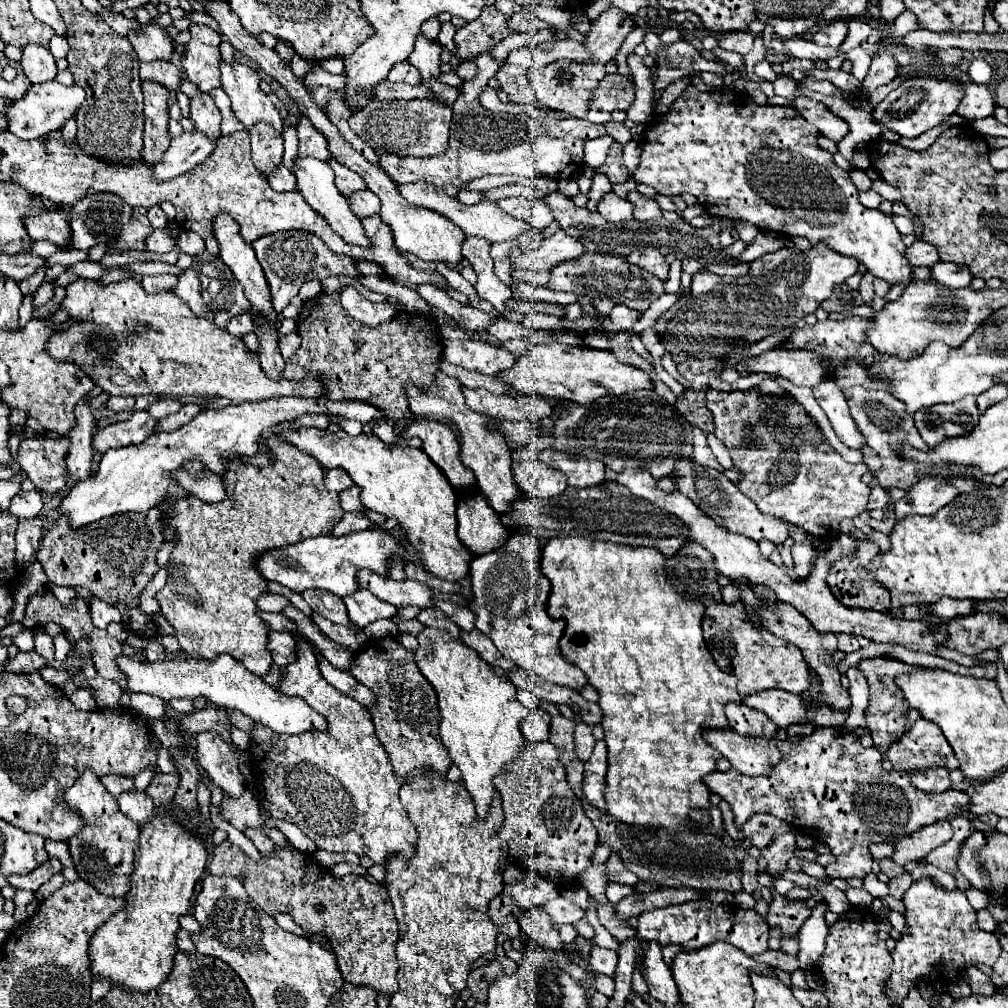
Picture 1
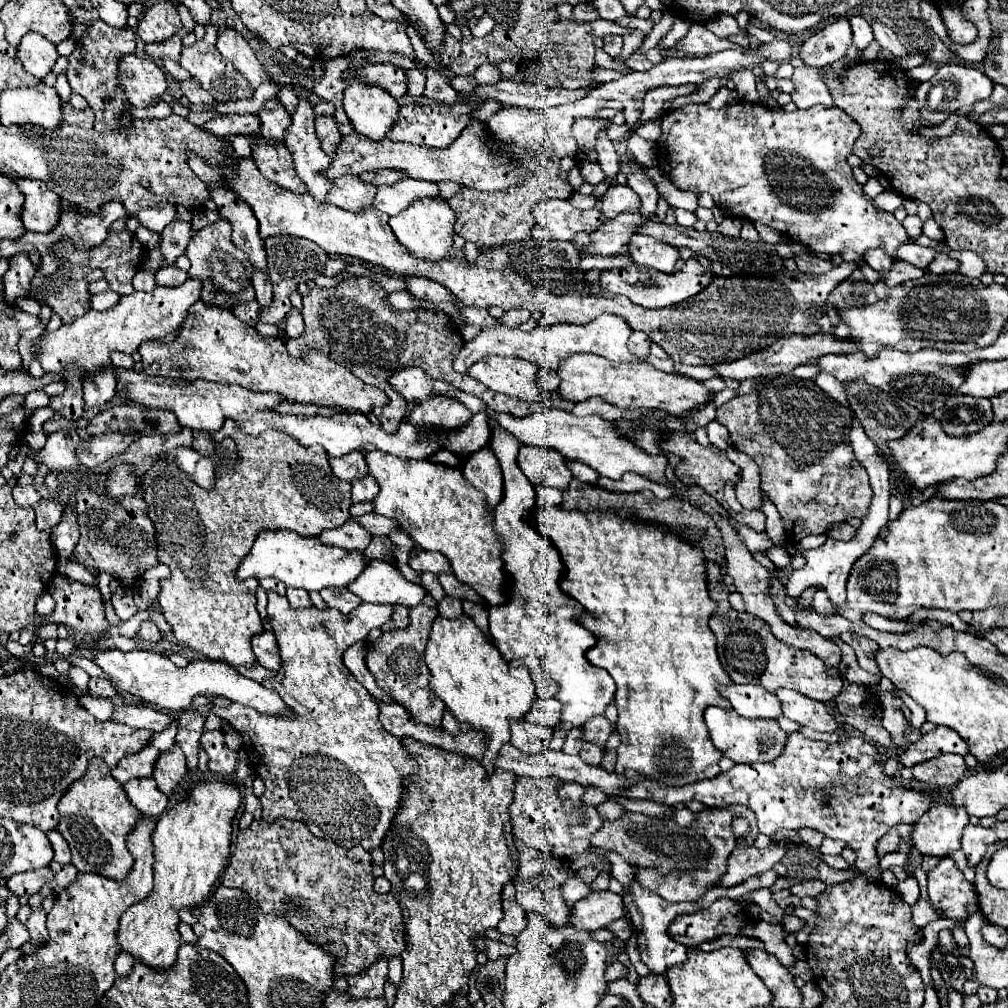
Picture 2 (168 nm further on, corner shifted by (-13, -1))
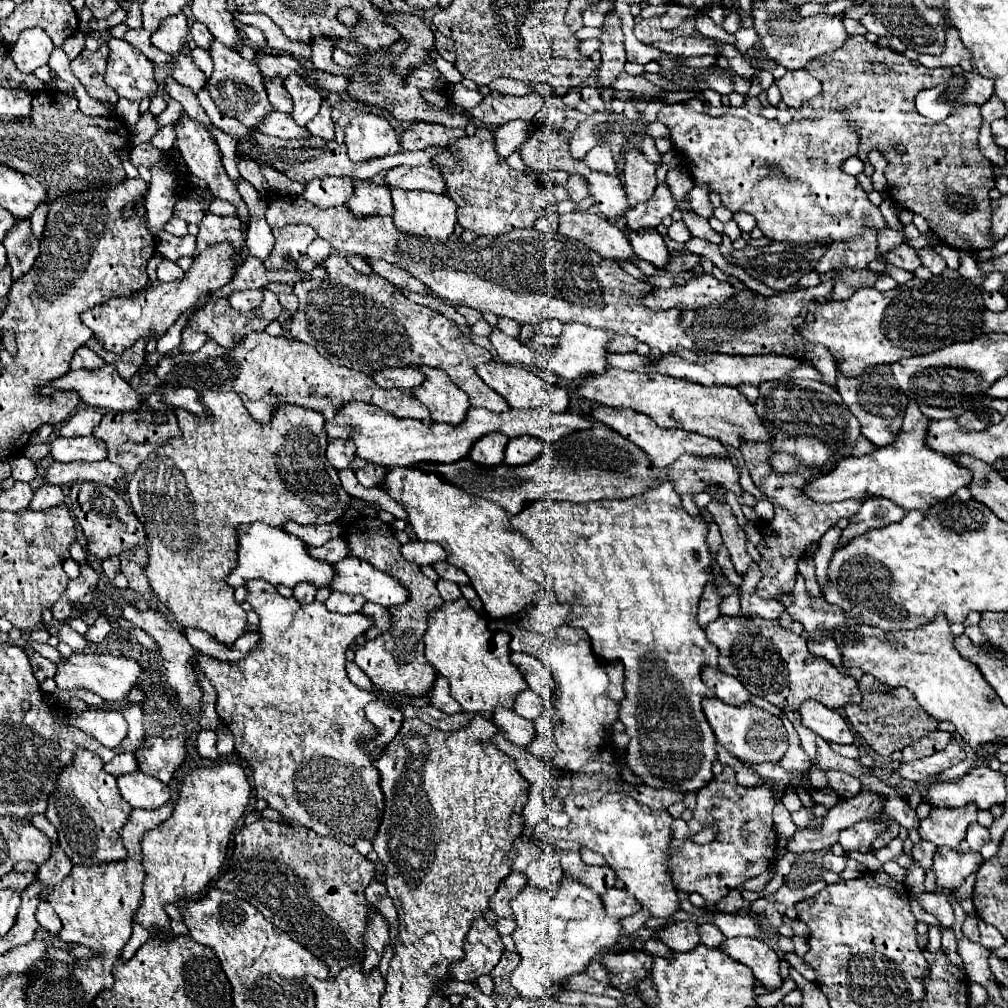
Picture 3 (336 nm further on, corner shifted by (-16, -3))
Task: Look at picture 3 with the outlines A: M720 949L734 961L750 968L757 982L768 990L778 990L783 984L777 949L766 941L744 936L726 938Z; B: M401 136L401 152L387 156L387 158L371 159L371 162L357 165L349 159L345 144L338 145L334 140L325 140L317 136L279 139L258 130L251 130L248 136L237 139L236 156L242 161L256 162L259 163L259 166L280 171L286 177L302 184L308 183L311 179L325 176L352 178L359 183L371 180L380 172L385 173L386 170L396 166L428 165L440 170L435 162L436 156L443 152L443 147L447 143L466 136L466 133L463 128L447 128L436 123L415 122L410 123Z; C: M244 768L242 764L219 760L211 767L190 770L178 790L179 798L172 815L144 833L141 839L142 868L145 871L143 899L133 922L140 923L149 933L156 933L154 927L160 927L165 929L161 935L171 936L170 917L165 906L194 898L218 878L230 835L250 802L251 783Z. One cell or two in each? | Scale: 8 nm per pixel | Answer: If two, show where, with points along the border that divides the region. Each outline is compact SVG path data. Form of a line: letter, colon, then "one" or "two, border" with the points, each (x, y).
A: one
B: two, border (442, 148), (440, 146), (428, 146), (417, 150), (402, 151)
C: one

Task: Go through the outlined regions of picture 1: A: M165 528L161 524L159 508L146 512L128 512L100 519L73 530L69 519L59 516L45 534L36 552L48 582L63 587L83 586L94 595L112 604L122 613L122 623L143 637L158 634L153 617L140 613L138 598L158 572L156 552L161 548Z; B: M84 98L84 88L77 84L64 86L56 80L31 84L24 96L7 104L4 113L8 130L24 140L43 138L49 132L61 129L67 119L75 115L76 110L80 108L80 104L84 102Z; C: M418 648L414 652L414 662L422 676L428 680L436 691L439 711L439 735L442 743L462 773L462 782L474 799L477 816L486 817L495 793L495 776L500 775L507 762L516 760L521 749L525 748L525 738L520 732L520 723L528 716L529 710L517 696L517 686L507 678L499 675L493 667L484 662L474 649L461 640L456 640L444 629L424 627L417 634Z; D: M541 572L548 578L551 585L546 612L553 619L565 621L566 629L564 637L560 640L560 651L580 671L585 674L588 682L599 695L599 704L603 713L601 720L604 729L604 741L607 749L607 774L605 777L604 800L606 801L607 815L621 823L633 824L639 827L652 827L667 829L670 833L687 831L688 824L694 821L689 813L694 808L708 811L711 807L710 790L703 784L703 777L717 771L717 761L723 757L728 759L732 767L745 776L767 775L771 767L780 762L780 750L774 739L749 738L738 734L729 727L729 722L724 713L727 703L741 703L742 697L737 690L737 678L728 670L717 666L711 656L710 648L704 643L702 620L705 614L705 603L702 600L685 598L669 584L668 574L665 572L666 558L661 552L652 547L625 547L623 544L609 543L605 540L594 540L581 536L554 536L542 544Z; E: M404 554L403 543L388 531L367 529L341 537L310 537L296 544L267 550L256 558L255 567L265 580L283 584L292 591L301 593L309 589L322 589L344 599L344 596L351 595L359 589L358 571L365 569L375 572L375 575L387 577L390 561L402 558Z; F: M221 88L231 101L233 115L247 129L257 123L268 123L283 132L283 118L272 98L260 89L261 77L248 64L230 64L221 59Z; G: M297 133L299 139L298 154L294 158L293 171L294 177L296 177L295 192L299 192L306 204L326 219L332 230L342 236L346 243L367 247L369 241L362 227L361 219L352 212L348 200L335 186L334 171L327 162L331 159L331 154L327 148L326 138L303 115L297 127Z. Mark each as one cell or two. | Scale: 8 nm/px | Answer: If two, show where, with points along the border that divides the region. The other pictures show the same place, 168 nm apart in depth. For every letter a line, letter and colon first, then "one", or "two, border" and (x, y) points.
A: one
B: one
C: one
D: two, border (729, 727), (721, 729), (707, 728), (702, 733), (703, 738), (721, 756)
E: one
F: one
G: two, border (297, 157), (312, 155), (326, 161)

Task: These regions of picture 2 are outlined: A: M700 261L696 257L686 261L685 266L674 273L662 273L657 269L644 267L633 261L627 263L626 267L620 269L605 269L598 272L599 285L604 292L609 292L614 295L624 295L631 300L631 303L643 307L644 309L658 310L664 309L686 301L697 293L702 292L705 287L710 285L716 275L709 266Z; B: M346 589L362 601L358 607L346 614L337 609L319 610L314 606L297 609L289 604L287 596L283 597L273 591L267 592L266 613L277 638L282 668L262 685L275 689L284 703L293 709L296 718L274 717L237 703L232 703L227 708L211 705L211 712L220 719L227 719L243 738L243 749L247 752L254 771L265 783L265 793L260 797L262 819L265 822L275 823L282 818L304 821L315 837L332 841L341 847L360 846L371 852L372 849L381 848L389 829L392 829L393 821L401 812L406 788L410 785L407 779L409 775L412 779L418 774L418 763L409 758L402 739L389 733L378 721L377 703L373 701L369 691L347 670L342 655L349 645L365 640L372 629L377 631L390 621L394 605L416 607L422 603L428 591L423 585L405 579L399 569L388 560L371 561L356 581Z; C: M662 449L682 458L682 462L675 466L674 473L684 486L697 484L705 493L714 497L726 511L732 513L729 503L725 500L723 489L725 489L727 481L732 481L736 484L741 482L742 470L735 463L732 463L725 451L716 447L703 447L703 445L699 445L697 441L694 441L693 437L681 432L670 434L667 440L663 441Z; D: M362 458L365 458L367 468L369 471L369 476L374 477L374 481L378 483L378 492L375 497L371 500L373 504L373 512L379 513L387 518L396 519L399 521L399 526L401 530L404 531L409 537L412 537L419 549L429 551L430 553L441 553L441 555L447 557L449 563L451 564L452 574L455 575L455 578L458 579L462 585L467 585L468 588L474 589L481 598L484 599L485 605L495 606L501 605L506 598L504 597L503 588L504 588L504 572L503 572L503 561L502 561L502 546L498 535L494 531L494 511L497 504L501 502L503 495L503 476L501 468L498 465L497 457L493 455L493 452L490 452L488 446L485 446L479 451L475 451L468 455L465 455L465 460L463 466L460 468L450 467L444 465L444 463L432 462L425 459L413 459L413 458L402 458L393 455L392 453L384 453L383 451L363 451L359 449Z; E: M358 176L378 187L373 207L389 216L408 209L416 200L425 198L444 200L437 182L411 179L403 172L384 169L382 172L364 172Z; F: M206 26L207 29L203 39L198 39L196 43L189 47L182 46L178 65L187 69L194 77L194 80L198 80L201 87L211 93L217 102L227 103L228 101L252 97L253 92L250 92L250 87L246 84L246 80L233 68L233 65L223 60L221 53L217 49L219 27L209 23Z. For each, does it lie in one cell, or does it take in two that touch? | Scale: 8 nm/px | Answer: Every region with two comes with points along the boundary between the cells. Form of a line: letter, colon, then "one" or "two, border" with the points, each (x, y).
A: one
B: two, border (362, 602), (387, 603), (393, 606)
C: one
D: two, border (460, 468), (462, 475), (482, 492), (485, 507), (492, 515)
E: two, border (407, 178), (403, 177), (393, 184), (380, 185), (378, 187)
F: one

